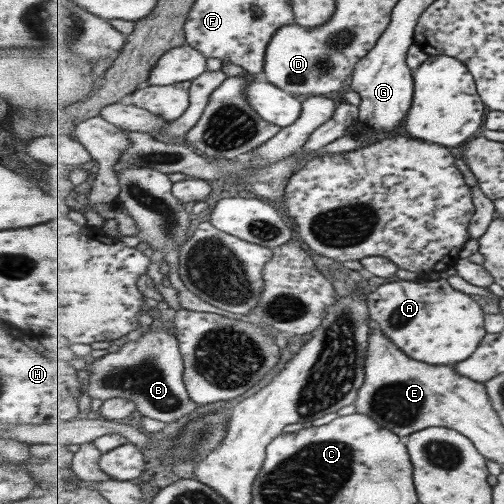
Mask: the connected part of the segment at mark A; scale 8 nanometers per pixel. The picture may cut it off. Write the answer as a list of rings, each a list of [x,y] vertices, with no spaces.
[[[444,275],[434,281],[398,280],[382,282],[372,293],[368,294],[370,318],[395,344],[399,344],[415,360],[455,366],[470,358],[477,351],[483,338],[487,336],[485,328],[486,314],[479,302],[469,294],[455,290]]]

